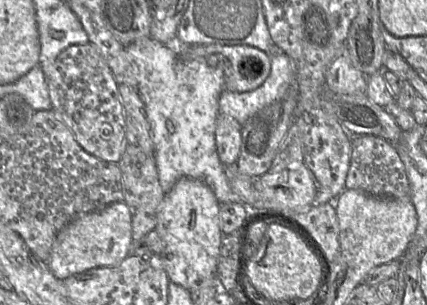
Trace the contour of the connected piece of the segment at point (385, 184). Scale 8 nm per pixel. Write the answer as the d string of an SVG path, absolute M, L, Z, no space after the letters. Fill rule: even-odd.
M374 135L351 137L352 151L345 182L346 189L361 190L375 197L410 196L410 183L396 148L386 139Z

